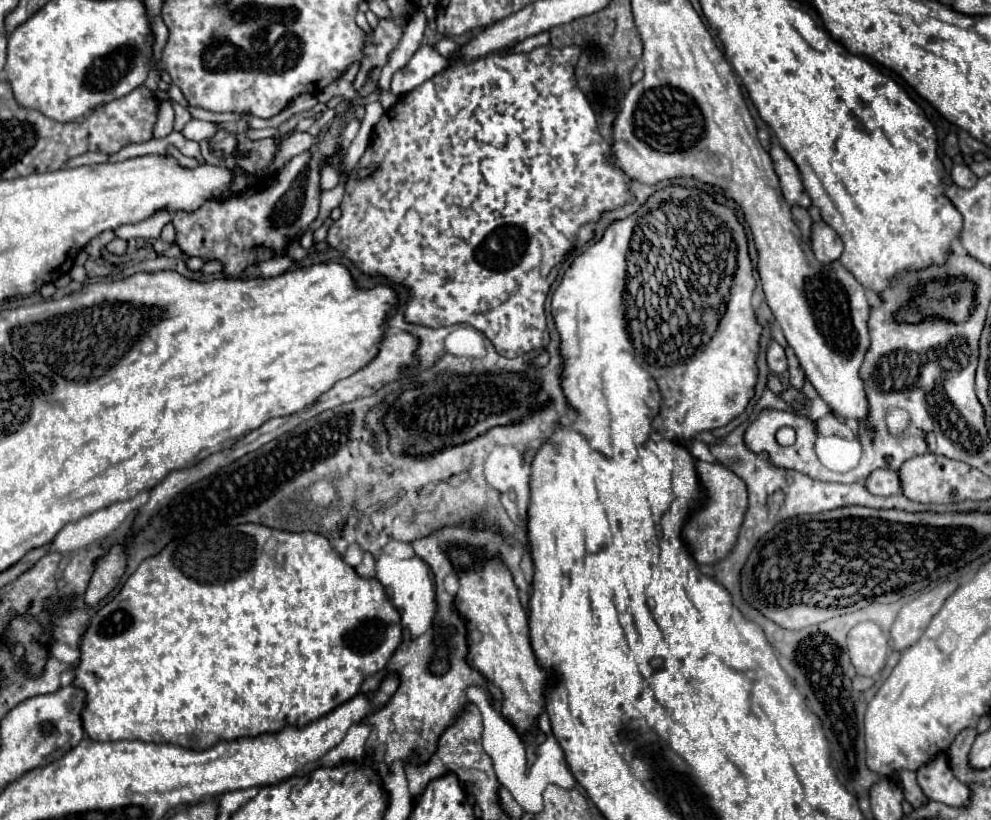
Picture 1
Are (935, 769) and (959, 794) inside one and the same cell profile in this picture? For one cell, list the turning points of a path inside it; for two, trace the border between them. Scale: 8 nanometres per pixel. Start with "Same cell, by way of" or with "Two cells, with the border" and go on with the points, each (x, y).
Same cell, by way of (940, 792), (949, 796)

